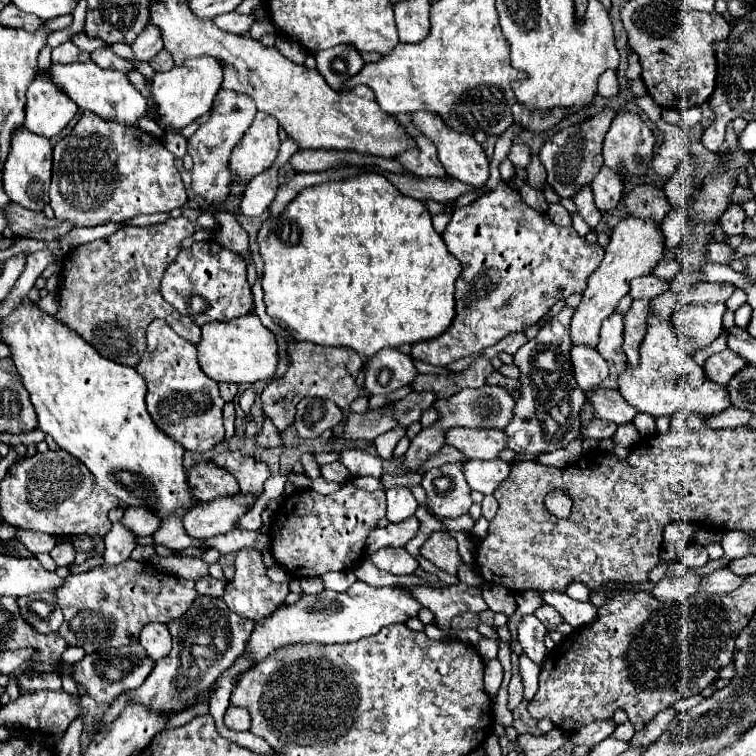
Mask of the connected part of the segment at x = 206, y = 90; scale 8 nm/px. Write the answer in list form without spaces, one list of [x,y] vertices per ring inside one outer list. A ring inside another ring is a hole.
[[[211,56],[201,58],[189,58],[183,66],[173,66],[167,72],[157,72],[153,76],[153,100],[159,108],[159,126],[173,126],[181,130],[183,126],[191,124],[193,120],[201,118],[211,110],[213,98],[217,90],[221,88],[223,80],[223,68],[219,60],[213,60]]]

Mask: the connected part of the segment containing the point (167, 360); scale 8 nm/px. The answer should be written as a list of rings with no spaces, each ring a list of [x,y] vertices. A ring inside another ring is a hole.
[[[153,320],[149,324],[147,350],[137,364],[137,372],[147,382],[147,410],[151,414],[153,422],[165,434],[169,434],[173,440],[183,444],[185,450],[205,452],[225,438],[225,428],[223,428],[223,404],[225,404],[225,400],[219,394],[217,382],[211,380],[209,376],[205,376],[205,372],[201,372],[201,366],[197,364],[197,346],[179,338],[163,320]]]

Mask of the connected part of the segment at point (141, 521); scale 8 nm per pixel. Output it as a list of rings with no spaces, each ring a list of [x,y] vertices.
[[[125,508],[121,524],[131,532],[137,532],[137,536],[151,536],[161,526],[161,520],[147,508]]]

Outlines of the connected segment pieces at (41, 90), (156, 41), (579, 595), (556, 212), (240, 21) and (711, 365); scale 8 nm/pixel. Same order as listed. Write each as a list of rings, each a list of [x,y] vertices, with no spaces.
[[[41,74],[27,90],[25,104],[25,128],[45,138],[59,134],[79,112],[77,104],[49,80],[49,74]]]
[[[149,24],[141,36],[137,36],[137,40],[131,44],[135,56],[139,60],[151,60],[161,48],[163,48],[163,40],[161,40],[161,30],[153,24]]]
[[[573,582],[569,584],[569,588],[565,590],[573,600],[589,600],[591,596],[591,590],[585,586],[585,584],[579,584],[579,582]]]
[[[561,203],[549,204],[547,215],[553,223],[561,227],[570,226],[572,223],[570,213]]]
[[[227,12],[227,14],[221,14],[221,16],[213,18],[213,24],[217,24],[217,28],[221,28],[223,32],[243,36],[243,34],[249,32],[249,26],[253,24],[253,18],[251,18],[251,14],[243,16],[243,14],[237,14],[237,12]]]
[[[725,350],[725,352],[719,352],[719,354],[711,356],[703,366],[705,376],[719,386],[729,384],[729,380],[737,372],[741,372],[741,368],[745,368],[745,360],[731,350]]]

